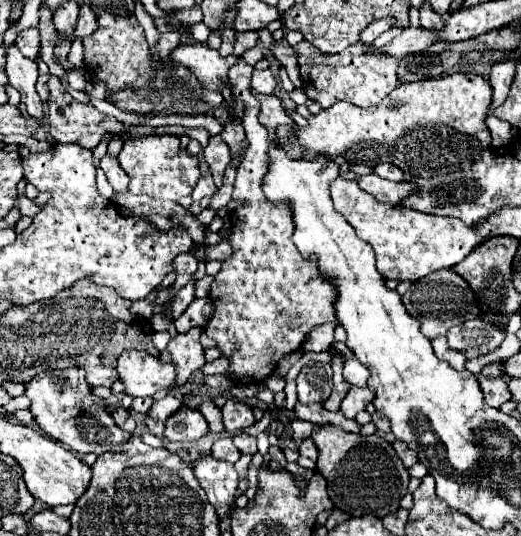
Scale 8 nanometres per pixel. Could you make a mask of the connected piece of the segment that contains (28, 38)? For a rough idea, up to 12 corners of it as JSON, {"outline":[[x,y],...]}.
{"outline":[[35,27],[17,35],[19,51],[27,59],[39,57],[39,31]]}

